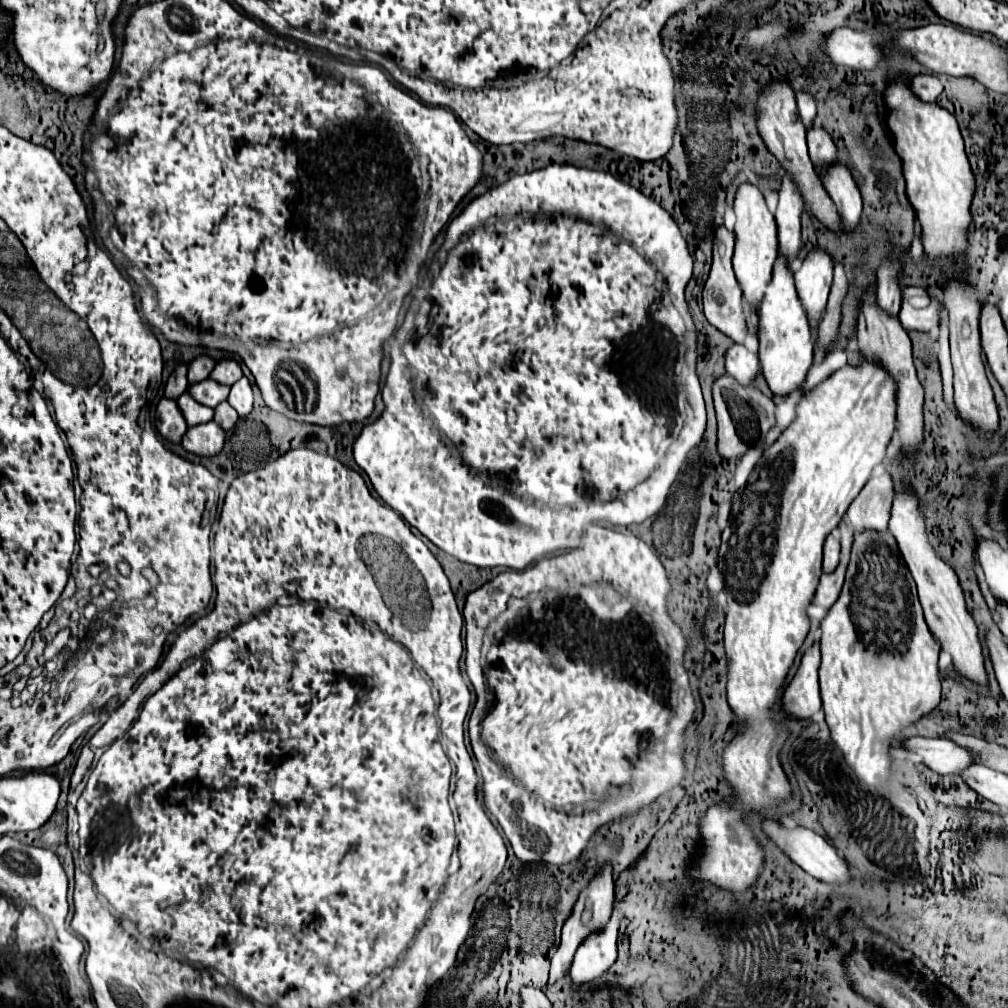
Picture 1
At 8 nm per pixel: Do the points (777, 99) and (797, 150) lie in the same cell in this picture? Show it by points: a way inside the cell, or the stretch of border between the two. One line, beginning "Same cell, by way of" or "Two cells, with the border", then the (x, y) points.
Same cell, by way of (780, 127)

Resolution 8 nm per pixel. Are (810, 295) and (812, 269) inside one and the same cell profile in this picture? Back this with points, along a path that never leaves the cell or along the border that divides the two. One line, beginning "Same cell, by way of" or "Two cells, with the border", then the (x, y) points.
Same cell, by way of (809, 283)

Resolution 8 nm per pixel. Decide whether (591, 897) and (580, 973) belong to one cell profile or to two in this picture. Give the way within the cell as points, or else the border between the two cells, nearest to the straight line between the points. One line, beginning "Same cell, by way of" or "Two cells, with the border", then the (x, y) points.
Two cells, with the border (568, 976), (578, 946), (581, 946), (587, 937), (597, 934), (602, 930), (606, 922), (609, 922), (612, 906), (616, 903)

